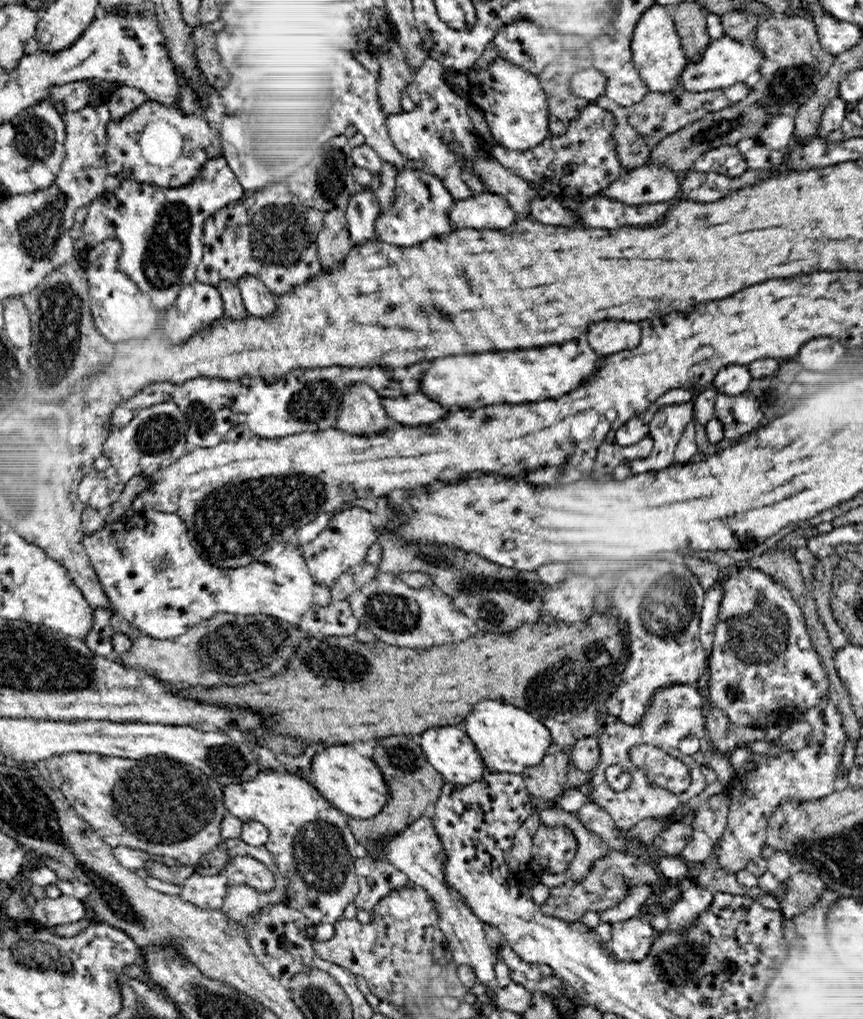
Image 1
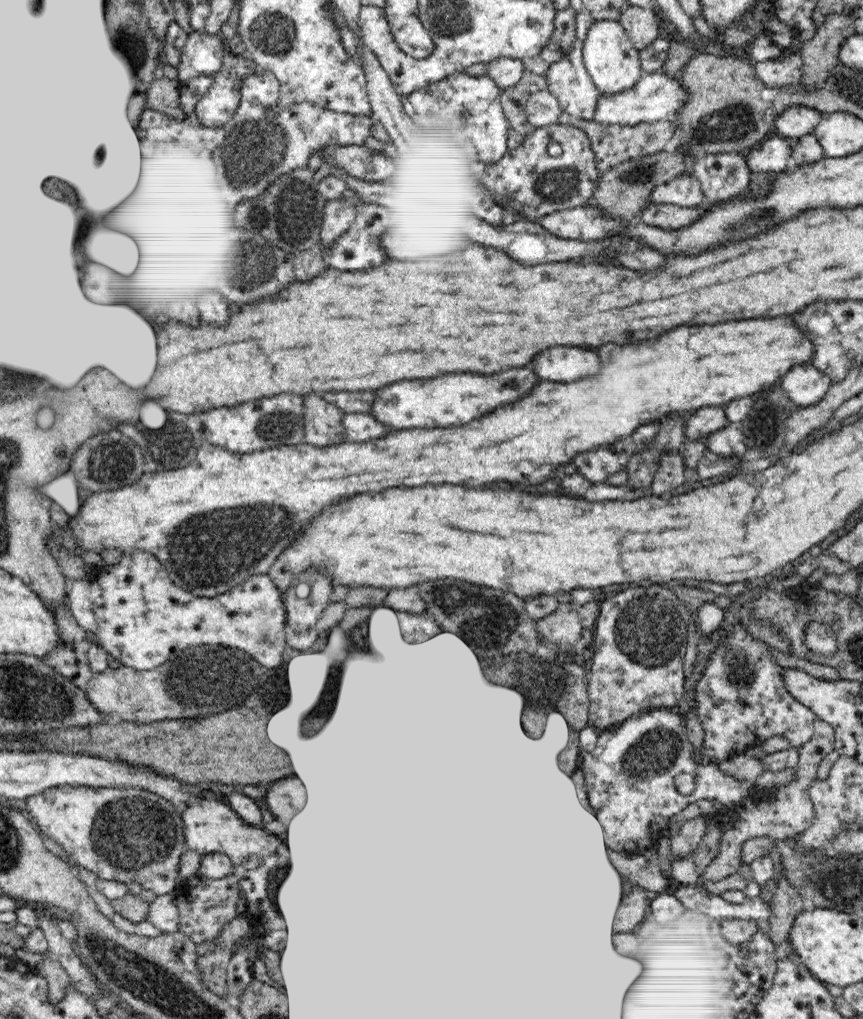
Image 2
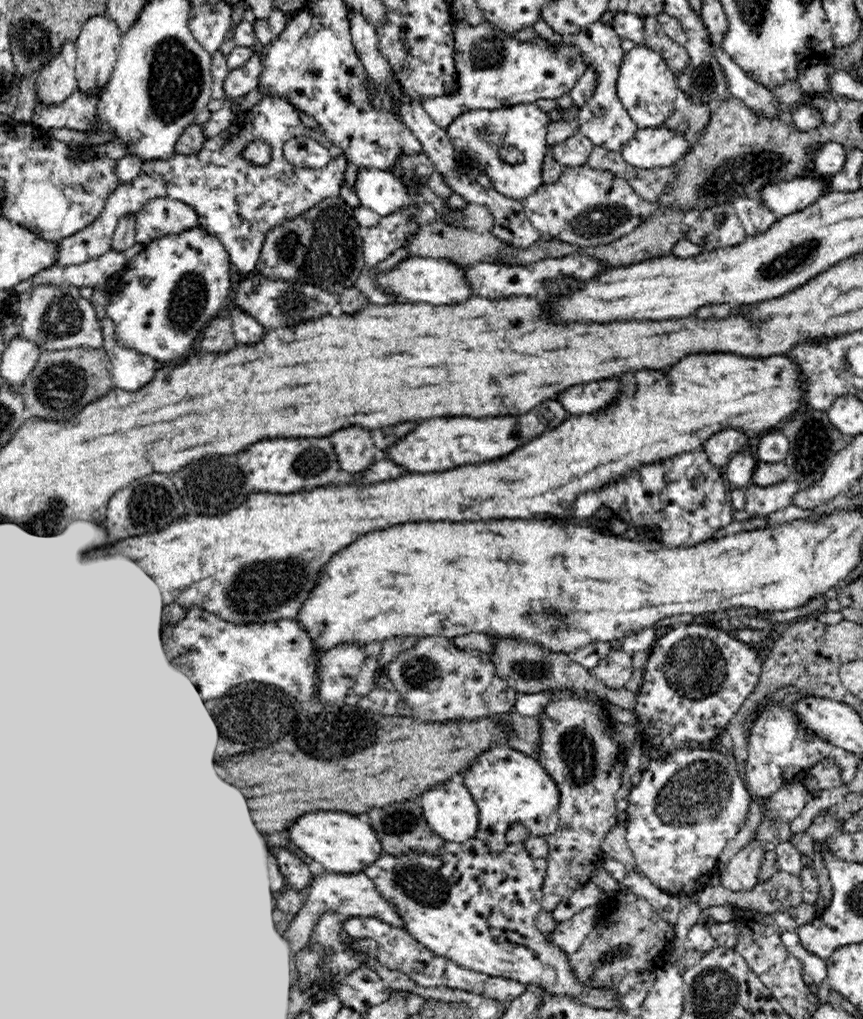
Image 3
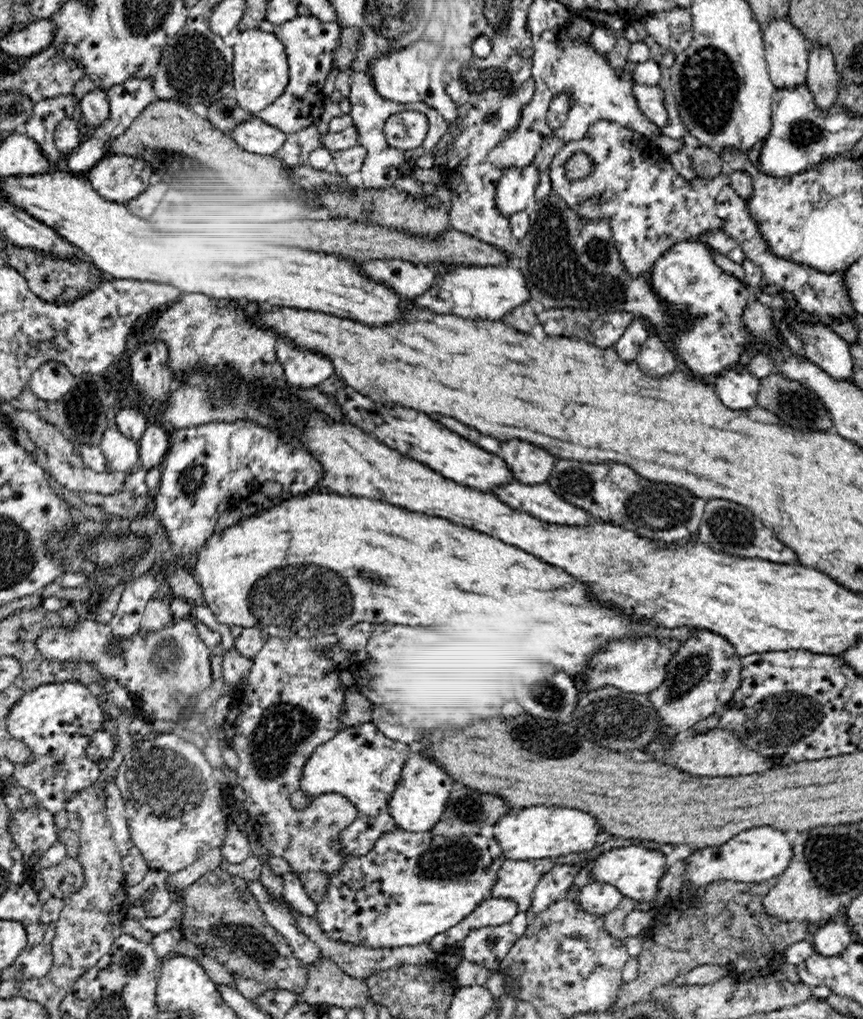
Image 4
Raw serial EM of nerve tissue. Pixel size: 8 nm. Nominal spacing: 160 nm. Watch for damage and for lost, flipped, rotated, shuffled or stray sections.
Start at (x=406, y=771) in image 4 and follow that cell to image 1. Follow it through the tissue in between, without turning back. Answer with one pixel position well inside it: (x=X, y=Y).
(x=451, y=752)

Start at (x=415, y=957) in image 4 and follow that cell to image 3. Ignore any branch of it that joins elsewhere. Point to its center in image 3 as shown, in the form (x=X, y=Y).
(x=569, y=935)

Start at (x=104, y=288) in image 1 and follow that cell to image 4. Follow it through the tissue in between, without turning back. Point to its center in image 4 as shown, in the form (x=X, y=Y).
(x=737, y=388)

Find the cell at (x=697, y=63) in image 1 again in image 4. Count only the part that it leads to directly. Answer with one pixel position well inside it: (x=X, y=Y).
(x=255, y=137)

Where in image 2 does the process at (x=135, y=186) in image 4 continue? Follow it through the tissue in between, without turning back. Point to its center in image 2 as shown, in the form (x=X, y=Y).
(x=775, y=155)

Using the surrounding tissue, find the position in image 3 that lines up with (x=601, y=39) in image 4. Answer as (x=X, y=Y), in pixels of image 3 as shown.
(x=285, y=30)

